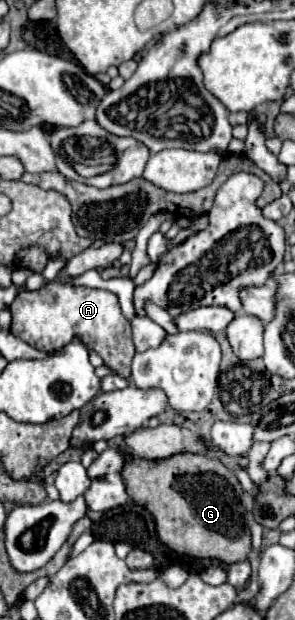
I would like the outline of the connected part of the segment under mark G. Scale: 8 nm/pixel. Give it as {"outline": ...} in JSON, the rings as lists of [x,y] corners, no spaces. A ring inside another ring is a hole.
{"outline":[[[178,453],[158,461],[128,455],[122,479],[134,503],[154,515],[160,541],[172,551],[196,559],[218,559],[228,565],[248,559],[252,545],[242,505],[244,489],[218,459],[202,453]]]}

